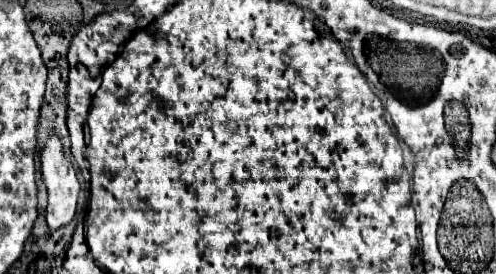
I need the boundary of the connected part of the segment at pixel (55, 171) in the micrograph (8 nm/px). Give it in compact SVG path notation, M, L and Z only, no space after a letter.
M51 135L45 143L45 149L41 151L41 171L49 191L47 225L51 229L59 229L75 215L79 181L73 165L67 163L61 151L61 141L57 135Z

